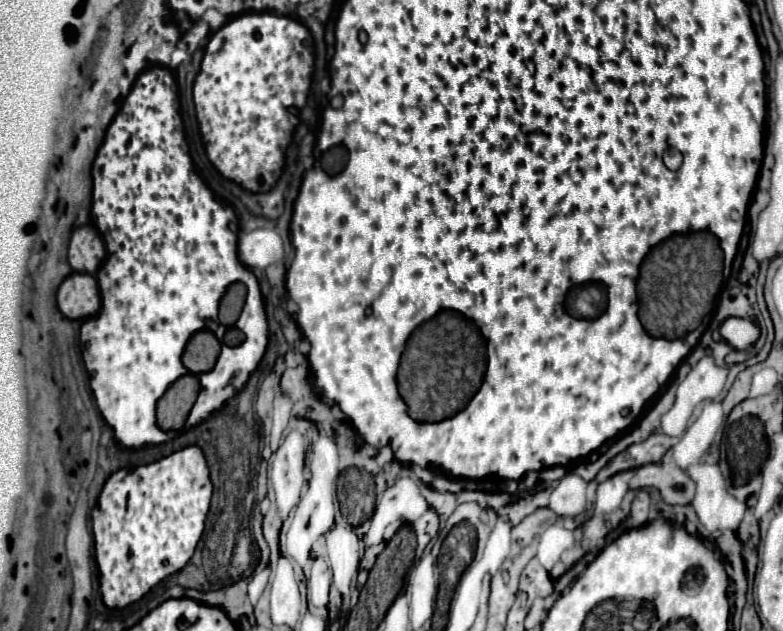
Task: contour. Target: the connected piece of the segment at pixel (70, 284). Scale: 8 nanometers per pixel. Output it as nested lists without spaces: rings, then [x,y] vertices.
[[[70,274],[58,288],[58,308],[68,320],[82,320],[100,310],[98,282],[90,274]]]

